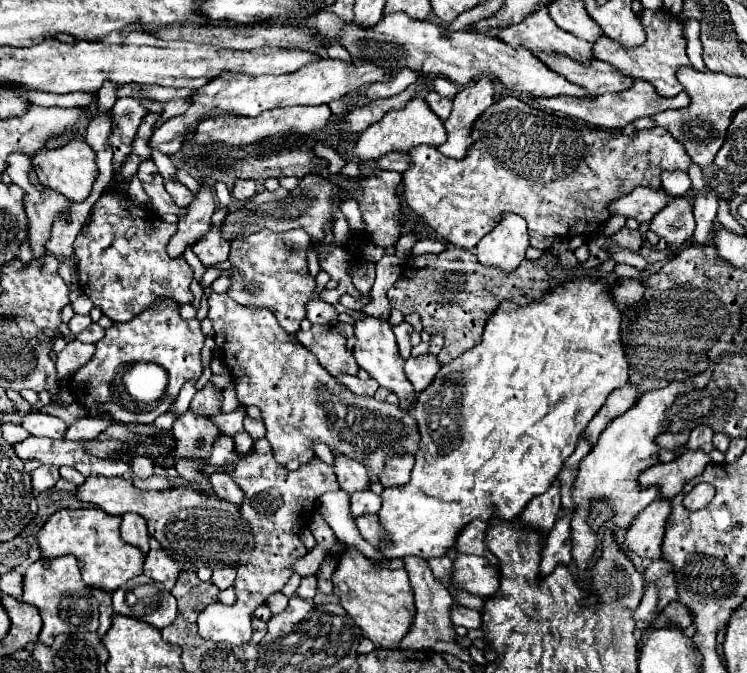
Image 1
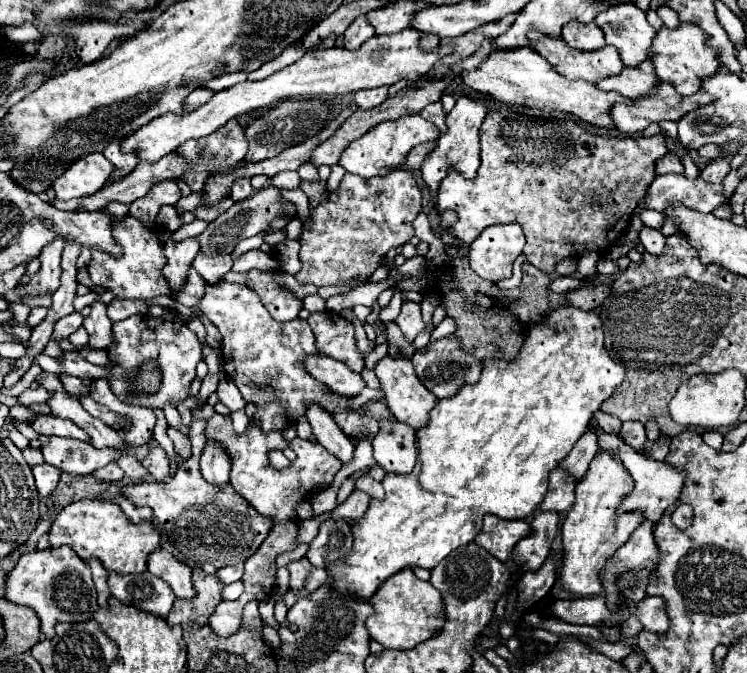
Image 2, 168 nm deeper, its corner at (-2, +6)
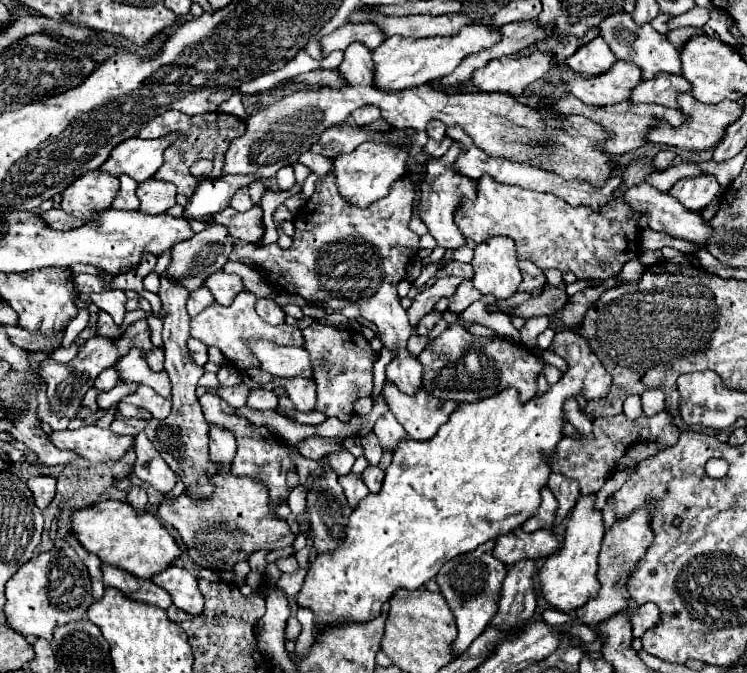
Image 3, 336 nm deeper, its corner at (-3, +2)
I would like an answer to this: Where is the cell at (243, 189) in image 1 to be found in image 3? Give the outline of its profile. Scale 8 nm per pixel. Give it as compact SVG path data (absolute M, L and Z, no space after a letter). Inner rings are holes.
M240 187L236 193L234 193L234 197L230 199L230 207L234 207L236 211L246 211L246 209L250 209L254 203L252 203L252 199L250 199L250 195L248 195L248 187Z

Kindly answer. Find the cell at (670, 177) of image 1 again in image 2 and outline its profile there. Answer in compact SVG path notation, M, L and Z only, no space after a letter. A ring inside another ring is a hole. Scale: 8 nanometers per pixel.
M667 153L665 157L661 157L657 161L657 175L661 173L673 173L673 175L681 175L683 173L683 163L675 153Z

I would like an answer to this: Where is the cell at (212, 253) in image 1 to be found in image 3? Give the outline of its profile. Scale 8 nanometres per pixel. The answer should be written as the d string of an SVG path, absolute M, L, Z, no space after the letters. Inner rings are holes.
M222 271L208 277L204 281L204 285L210 289L210 293L216 297L216 303L220 303L220 305L230 305L234 301L234 297L240 291L244 291L242 279L238 275L228 275Z

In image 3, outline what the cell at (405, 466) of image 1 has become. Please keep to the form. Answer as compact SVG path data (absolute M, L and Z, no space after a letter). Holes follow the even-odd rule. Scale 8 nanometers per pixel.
M392 411L384 413L384 415L376 421L374 433L376 433L376 437L380 439L380 445L382 445L384 449L388 449L388 447L394 449L394 447L406 437L402 425L396 421L396 417L394 417Z

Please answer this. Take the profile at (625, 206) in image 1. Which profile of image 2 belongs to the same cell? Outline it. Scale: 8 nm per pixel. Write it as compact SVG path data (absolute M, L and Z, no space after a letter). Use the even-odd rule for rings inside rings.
M657 175L645 193L645 209L663 213L663 205L687 205L695 211L713 213L719 205L727 203L723 185L709 185L701 179L689 181L683 175Z

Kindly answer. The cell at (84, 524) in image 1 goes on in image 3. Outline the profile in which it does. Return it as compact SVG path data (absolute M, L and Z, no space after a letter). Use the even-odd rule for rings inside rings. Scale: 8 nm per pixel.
M102 501L76 511L72 515L72 529L86 551L96 553L106 563L120 565L120 569L126 569L142 579L162 573L180 557L180 547L154 513L136 513L128 503L122 501Z

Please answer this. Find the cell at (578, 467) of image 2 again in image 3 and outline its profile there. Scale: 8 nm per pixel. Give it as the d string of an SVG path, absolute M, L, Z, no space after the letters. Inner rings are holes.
M552 473L552 477L548 479L548 489L554 493L554 497L558 501L554 525L560 525L568 517L568 513L572 511L572 507L576 505L578 497L580 497L578 483L560 473Z

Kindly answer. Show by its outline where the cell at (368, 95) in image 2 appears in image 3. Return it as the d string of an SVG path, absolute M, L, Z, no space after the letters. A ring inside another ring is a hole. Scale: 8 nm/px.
M360 107L352 113L354 117L354 123L356 125L368 125L368 123L374 123L380 119L380 109L374 109L374 107Z

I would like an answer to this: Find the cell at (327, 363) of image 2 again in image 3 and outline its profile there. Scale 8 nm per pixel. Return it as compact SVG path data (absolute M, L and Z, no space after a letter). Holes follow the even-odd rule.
M256 339L250 341L250 351L260 361L260 369L276 377L312 377L310 357L302 347L282 347L266 339Z

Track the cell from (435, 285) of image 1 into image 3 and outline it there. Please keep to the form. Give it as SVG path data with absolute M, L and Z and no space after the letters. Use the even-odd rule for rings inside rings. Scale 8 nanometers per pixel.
M528 261L528 267L522 269L522 283L518 291L534 291L534 289L544 289L546 285L546 277L544 273L532 263Z

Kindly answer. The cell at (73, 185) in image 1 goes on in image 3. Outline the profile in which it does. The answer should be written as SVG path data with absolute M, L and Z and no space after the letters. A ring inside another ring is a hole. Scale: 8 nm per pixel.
M94 169L62 191L60 207L68 215L80 217L82 221L90 221L92 213L102 213L110 209L118 189L120 181L116 177Z

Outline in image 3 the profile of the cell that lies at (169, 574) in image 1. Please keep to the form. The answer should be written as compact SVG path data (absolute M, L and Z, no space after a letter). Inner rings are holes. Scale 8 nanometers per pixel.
M168 567L166 571L158 573L152 577L152 581L166 589L168 595L172 597L172 603L190 613L190 615L200 615L202 609L204 609L204 597L202 593L198 591L198 581L192 573L188 573L186 569L180 569L180 567Z

